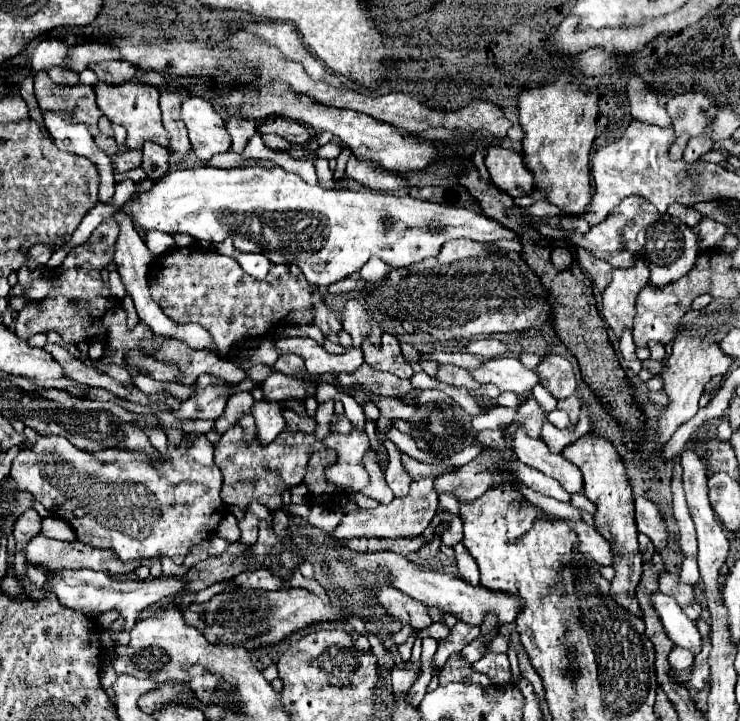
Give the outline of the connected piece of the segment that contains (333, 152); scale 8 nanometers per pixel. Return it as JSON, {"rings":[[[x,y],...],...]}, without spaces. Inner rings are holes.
{"rings":[[[331,140],[329,144],[317,148],[317,150],[313,152],[313,156],[315,156],[315,158],[327,158],[327,160],[331,160],[331,158],[337,158],[343,148],[347,148],[345,142],[341,142],[341,140]]]}

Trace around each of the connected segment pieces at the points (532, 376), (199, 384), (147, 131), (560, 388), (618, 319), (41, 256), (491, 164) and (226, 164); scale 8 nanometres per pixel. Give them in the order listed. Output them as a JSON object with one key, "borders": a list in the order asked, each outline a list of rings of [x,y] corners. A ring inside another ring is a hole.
{"borders":[[[[503,356],[503,358],[491,358],[483,362],[483,368],[479,366],[477,370],[469,370],[473,378],[481,384],[495,384],[499,386],[501,392],[513,392],[513,394],[523,394],[527,390],[533,390],[533,386],[541,384],[541,378],[533,372],[527,370],[517,358]]],[[[203,374],[195,382],[195,392],[181,404],[177,416],[181,418],[211,418],[217,420],[223,416],[227,398],[233,384],[221,382],[209,374]]],[[[137,78],[121,84],[121,86],[109,86],[105,82],[99,82],[95,86],[95,94],[97,94],[97,106],[101,108],[101,112],[113,122],[113,124],[121,124],[127,130],[127,138],[125,138],[125,146],[129,150],[139,150],[143,148],[145,140],[151,140],[159,146],[169,146],[169,136],[167,130],[163,130],[163,122],[161,122],[161,110],[159,110],[159,90],[153,86],[143,86],[137,82]]],[[[549,354],[543,358],[543,362],[535,370],[537,370],[537,374],[541,374],[545,378],[543,388],[547,392],[551,392],[551,396],[555,396],[557,400],[575,394],[577,382],[575,382],[573,366],[567,358],[559,356],[559,354]]],[[[641,258],[635,262],[635,266],[627,270],[623,268],[613,270],[613,280],[603,292],[601,314],[617,338],[621,338],[625,328],[631,330],[635,318],[637,294],[647,284],[647,280],[649,280],[649,268]]],[[[35,244],[29,250],[29,270],[35,270],[39,266],[45,266],[49,258],[51,258],[51,248],[49,246],[41,246],[41,244]]],[[[489,146],[485,156],[485,166],[497,188],[513,198],[527,196],[535,188],[533,174],[525,170],[521,154],[513,150],[505,150],[501,146]]],[[[229,150],[229,152],[225,152],[225,154],[217,154],[217,156],[213,156],[211,160],[207,160],[207,162],[201,162],[201,166],[213,166],[213,168],[235,168],[235,166],[241,166],[241,164],[245,164],[247,160],[245,158],[241,158],[239,154],[235,154],[233,150]]]]}

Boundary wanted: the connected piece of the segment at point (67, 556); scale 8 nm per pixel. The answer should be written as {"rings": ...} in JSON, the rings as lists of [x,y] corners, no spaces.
{"rings":[[[43,534],[35,536],[27,548],[25,548],[25,556],[27,562],[37,562],[37,564],[47,564],[49,570],[61,570],[61,568],[89,568],[89,570],[101,570],[113,578],[125,576],[135,572],[139,566],[153,566],[161,556],[151,558],[149,562],[117,562],[117,558],[113,558],[113,554],[109,554],[109,550],[93,550],[93,546],[85,546],[83,542],[75,540],[75,542],[63,542],[63,540],[51,540],[45,538]]]}

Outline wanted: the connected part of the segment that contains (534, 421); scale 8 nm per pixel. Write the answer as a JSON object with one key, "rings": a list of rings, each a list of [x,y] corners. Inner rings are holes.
{"rings":[[[531,398],[531,400],[527,400],[525,404],[519,406],[515,422],[511,426],[521,426],[527,434],[531,434],[531,438],[539,438],[541,426],[543,426],[543,418],[545,418],[545,414],[539,408],[537,400]]]}

